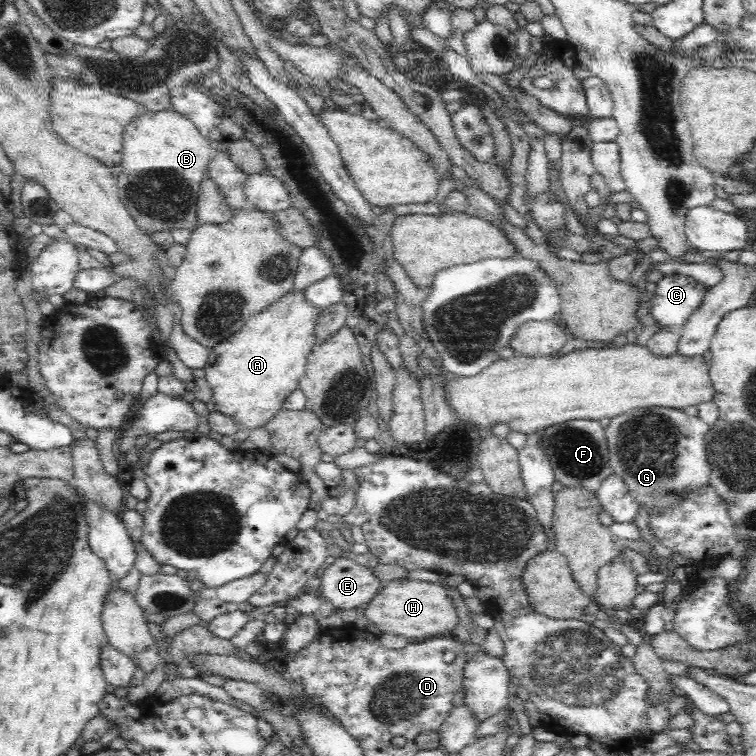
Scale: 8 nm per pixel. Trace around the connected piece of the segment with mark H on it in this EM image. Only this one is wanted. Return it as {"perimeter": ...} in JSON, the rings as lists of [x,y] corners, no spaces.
{"perimeter":[[[403,578],[381,583],[380,588],[363,606],[364,615],[370,624],[374,624],[382,633],[392,633],[404,638],[430,638],[434,635],[448,635],[456,626],[458,617],[452,607],[452,601],[438,583],[424,580],[404,580]]]}

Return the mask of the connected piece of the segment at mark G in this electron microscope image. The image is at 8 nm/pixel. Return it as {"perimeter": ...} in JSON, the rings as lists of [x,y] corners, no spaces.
{"perimeter":[[[640,408],[627,410],[614,415],[604,429],[609,450],[609,463],[613,474],[618,475],[624,483],[632,500],[642,510],[648,512],[650,518],[658,518],[680,508],[690,496],[704,494],[711,487],[712,467],[708,462],[706,434],[709,426],[701,417],[690,417],[682,409],[677,408]]]}

